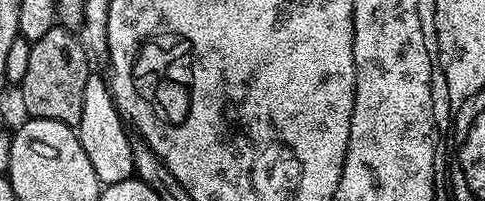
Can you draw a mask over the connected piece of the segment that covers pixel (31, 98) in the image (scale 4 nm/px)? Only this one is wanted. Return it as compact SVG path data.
M56 25L43 37L31 43L31 57L27 64L27 73L19 85L21 103L25 106L25 115L34 119L59 121L63 125L77 128L79 117L83 117L83 89L87 86L87 77L91 74L91 58L81 44L80 38L72 30Z

